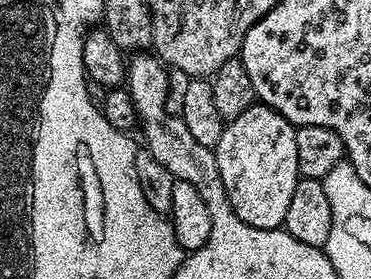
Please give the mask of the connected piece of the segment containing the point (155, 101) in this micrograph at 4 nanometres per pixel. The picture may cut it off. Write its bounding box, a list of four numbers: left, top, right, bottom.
[125,52,240,227]

